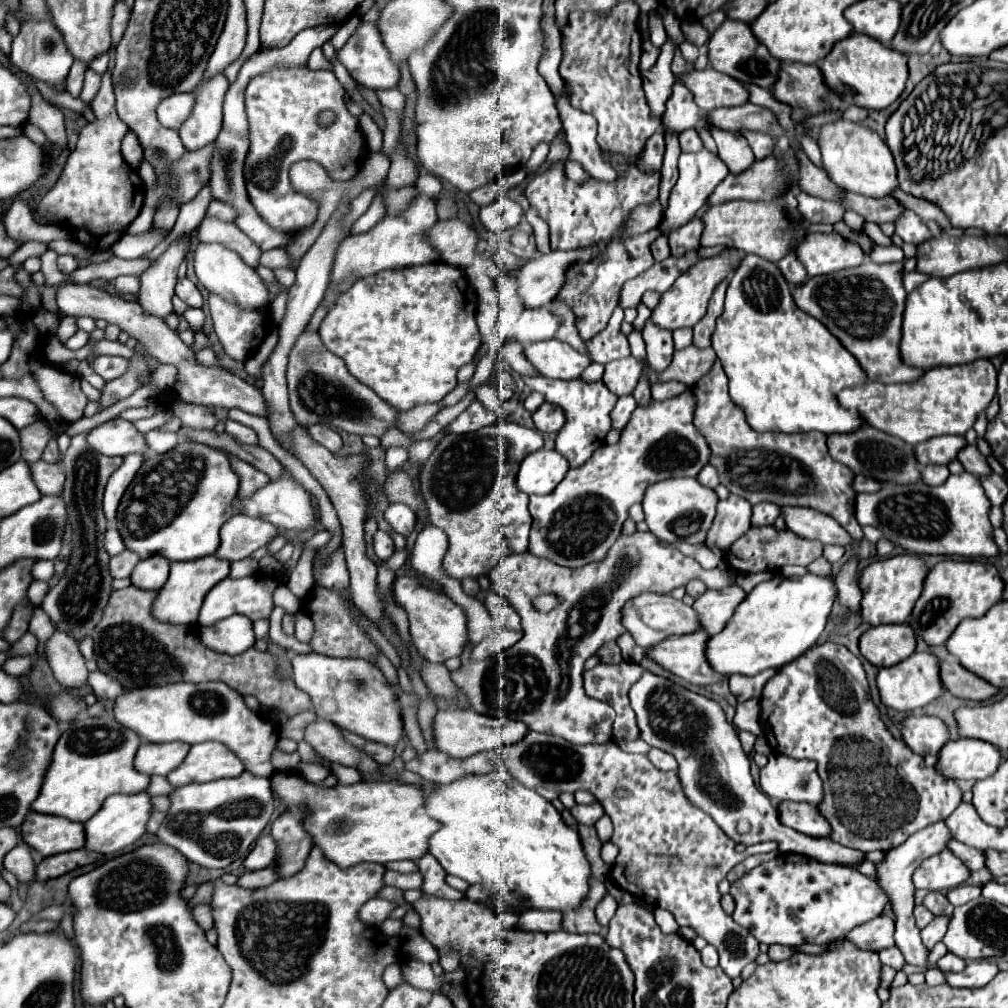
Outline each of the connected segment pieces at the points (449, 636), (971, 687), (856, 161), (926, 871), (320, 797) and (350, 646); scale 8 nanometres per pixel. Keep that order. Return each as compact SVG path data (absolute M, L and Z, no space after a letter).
M400 576L394 580L394 600L400 608L406 610L410 620L410 634L420 650L420 654L430 662L446 662L452 656L460 656L466 646L466 614L460 606L456 606L446 594L436 594L424 586L416 578Z
M942 662L940 664L940 680L942 680L942 686L952 696L958 696L964 700L976 700L978 702L978 700L986 700L998 692L998 688L994 688L992 684L988 684L980 676L968 672L958 662L952 662L952 664Z
M844 118L834 124L824 124L820 128L818 146L822 150L822 162L828 176L846 192L854 192L870 198L886 198L892 196L892 192L898 188L898 176L890 148L870 128Z
M944 850L926 858L914 872L914 886L924 890L950 890L964 884L970 878L970 870L958 862L956 854Z
M276 772L270 780L272 790L288 808L300 806L302 802L308 804L310 818L306 818L306 830L314 836L314 844L322 848L326 858L340 868L348 868L358 862L416 862L428 852L428 840L440 828L440 824L424 812L424 790L398 780L362 780L354 786L332 788L318 788L290 772Z
M314 588L310 592L310 602L308 602L308 594L302 600L302 608L308 614L310 608L310 618L314 622L314 636L310 640L310 646L314 648L314 652L318 654L326 654L326 656L348 656L348 658L364 658L368 662L374 662L374 656L378 652L376 644L370 642L370 638L356 626L354 618L350 616L344 600L340 594L326 590L326 588Z

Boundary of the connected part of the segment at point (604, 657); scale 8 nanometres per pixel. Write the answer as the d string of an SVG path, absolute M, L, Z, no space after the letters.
M606 642L606 646L602 646L602 650L598 650L598 660L606 662L606 664L618 664L624 662L622 654L618 654L618 644L616 642Z

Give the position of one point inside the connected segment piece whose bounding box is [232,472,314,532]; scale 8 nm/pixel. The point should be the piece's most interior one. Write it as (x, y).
(284, 503)

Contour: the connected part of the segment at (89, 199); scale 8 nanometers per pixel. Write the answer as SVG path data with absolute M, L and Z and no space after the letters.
M108 72L102 76L102 86L92 100L92 110L96 114L96 122L82 128L78 144L70 152L58 182L40 200L36 208L36 220L44 222L42 216L46 210L48 214L62 220L66 228L74 230L74 236L80 244L88 246L90 250L108 250L138 216L146 192L142 190L144 182L138 172L132 172L122 154L118 154L120 140L128 132L128 126L116 114L112 80Z

